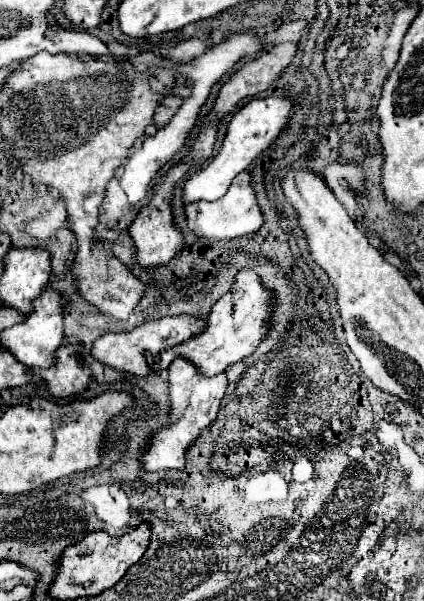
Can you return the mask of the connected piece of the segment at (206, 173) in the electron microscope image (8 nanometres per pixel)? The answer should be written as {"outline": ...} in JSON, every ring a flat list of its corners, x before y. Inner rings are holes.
{"outline":[[267,96,267,98,255,98,249,104,245,104,229,122,227,134,223,138,223,146,219,154,211,160,211,164,203,170,199,170,193,178,185,182,183,196,185,202,197,202,197,200,217,200,221,198,227,190,233,178,247,170,247,166,265,150,273,146,277,136,285,130,287,120,291,118,291,108,293,102,283,96]]}

